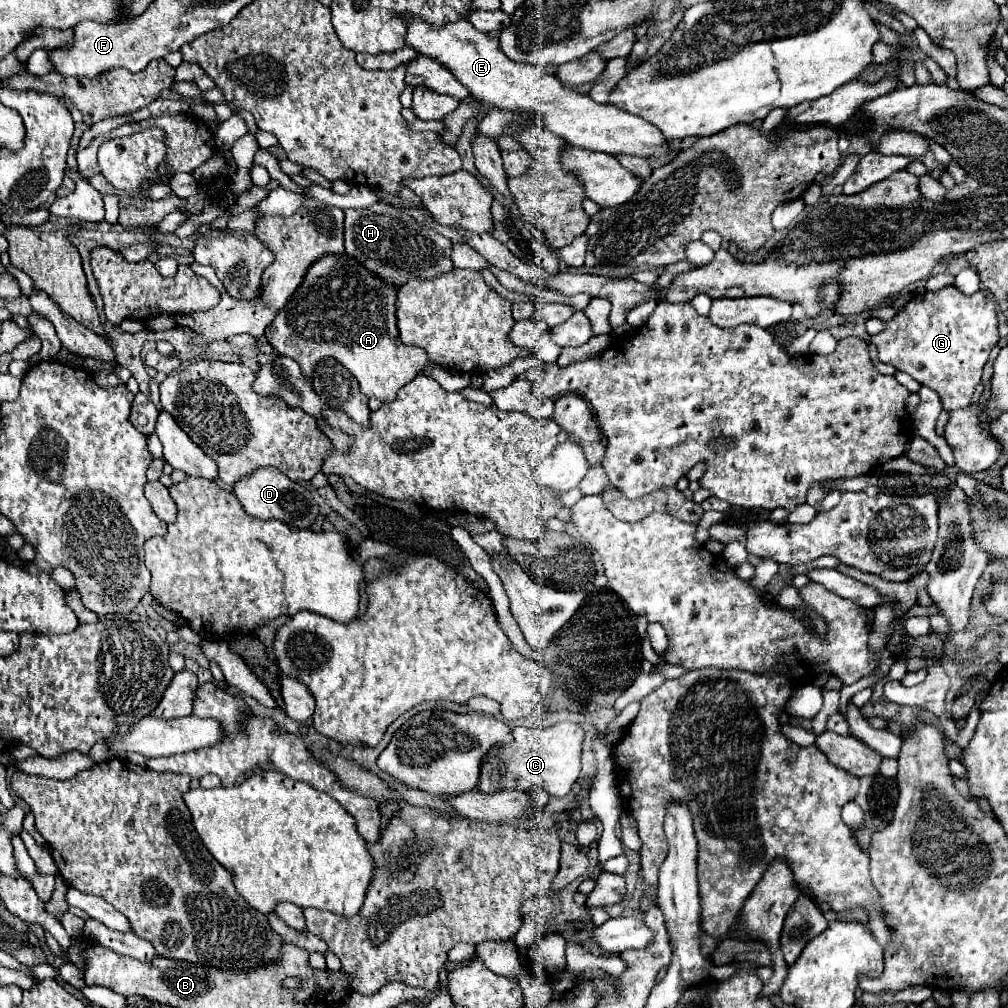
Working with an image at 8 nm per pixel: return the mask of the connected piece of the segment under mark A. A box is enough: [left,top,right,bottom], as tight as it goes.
[267,253,437,401]

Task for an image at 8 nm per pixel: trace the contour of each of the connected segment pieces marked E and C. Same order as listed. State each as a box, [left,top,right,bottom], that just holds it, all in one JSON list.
[[397,13,679,165],[477,721,581,797]]

